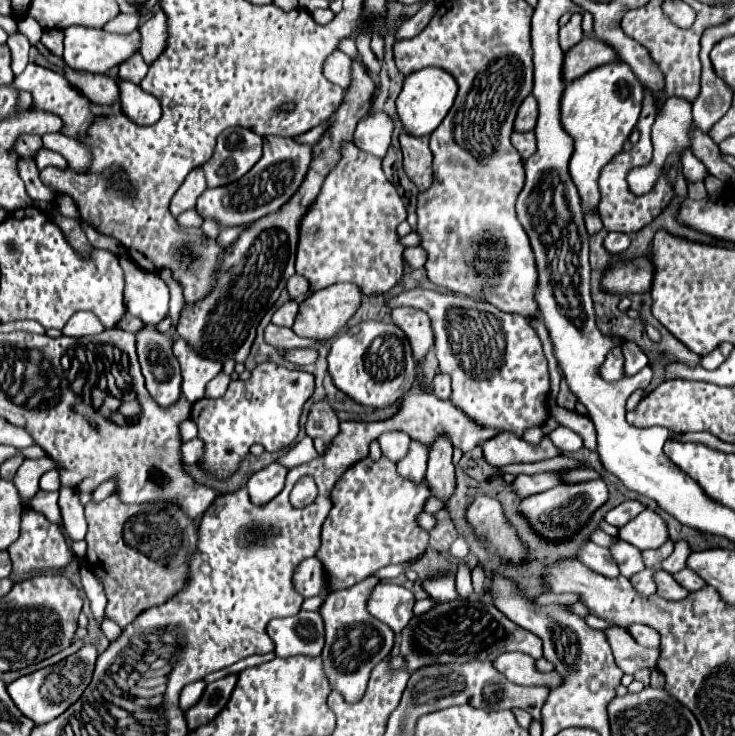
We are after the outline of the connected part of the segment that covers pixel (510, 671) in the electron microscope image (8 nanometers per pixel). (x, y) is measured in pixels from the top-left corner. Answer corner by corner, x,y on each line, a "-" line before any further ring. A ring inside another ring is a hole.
507,652
503,656
499,656
495,662
493,662
493,668
501,674
507,676
507,680
515,682
515,684
523,684
523,686
559,686
561,684
561,678
555,674
555,672
549,672
549,674
541,674
535,670
535,660
523,652

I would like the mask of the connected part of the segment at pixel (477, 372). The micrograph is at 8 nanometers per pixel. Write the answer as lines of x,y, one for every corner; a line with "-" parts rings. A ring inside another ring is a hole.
405,290
391,298
391,308
415,306
431,318
431,328
435,334
435,354
439,360
439,370
447,374
453,382
451,402
473,420
477,426
495,428
497,432
511,432
523,436
525,430
543,426
549,418
547,398
549,398
549,372
547,360
541,350
539,336
531,330
521,314
501,312
499,308
479,302
473,298
457,294
441,294
437,290

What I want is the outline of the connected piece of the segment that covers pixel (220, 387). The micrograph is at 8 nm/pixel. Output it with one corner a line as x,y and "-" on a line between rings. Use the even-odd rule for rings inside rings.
217,374
209,384
207,384
207,388
205,388
205,398
219,398
219,396
223,396
225,394
225,390
227,390
227,384
229,384
229,376
227,374

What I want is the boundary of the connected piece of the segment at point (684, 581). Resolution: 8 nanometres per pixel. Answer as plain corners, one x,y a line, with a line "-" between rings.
683,568
681,572
673,574
673,578
675,578
675,580
677,580
685,590
689,590
689,592
699,590
699,588
703,588
703,586
705,586
705,582
703,582
695,572
691,572
689,568

